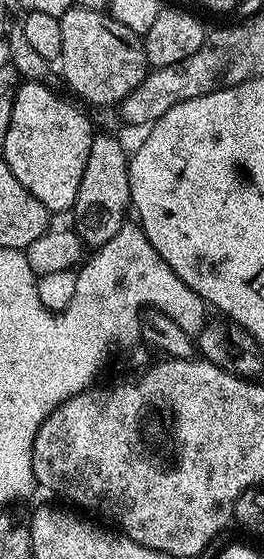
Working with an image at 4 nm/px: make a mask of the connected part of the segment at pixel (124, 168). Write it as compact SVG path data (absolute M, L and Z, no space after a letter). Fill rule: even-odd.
M94 133L91 140L91 152L87 156L87 168L83 168L83 180L79 180L79 192L75 196L71 207L73 214L72 229L76 230L81 241L89 248L100 248L119 232L119 228L126 225L125 213L130 213L131 203L129 200L129 160L130 155L125 154L125 146L113 134Z

